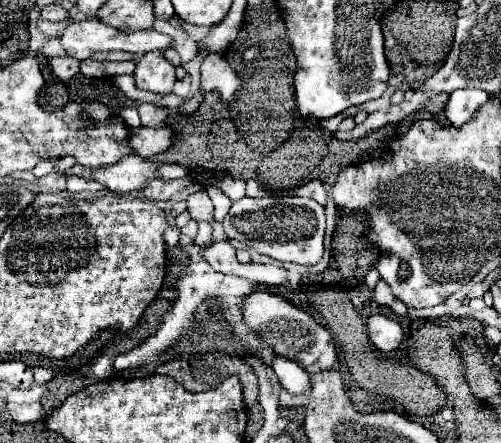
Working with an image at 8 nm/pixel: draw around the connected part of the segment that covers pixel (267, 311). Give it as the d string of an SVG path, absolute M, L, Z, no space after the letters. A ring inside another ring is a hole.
M267 292L253 294L251 298L245 300L245 320L247 326L251 326L261 336L263 342L271 344L275 354L295 360L305 372L317 374L321 370L329 370L337 360L335 344L331 340L329 330L323 324L315 322L315 318L307 310L291 304L281 296L267 294Z

